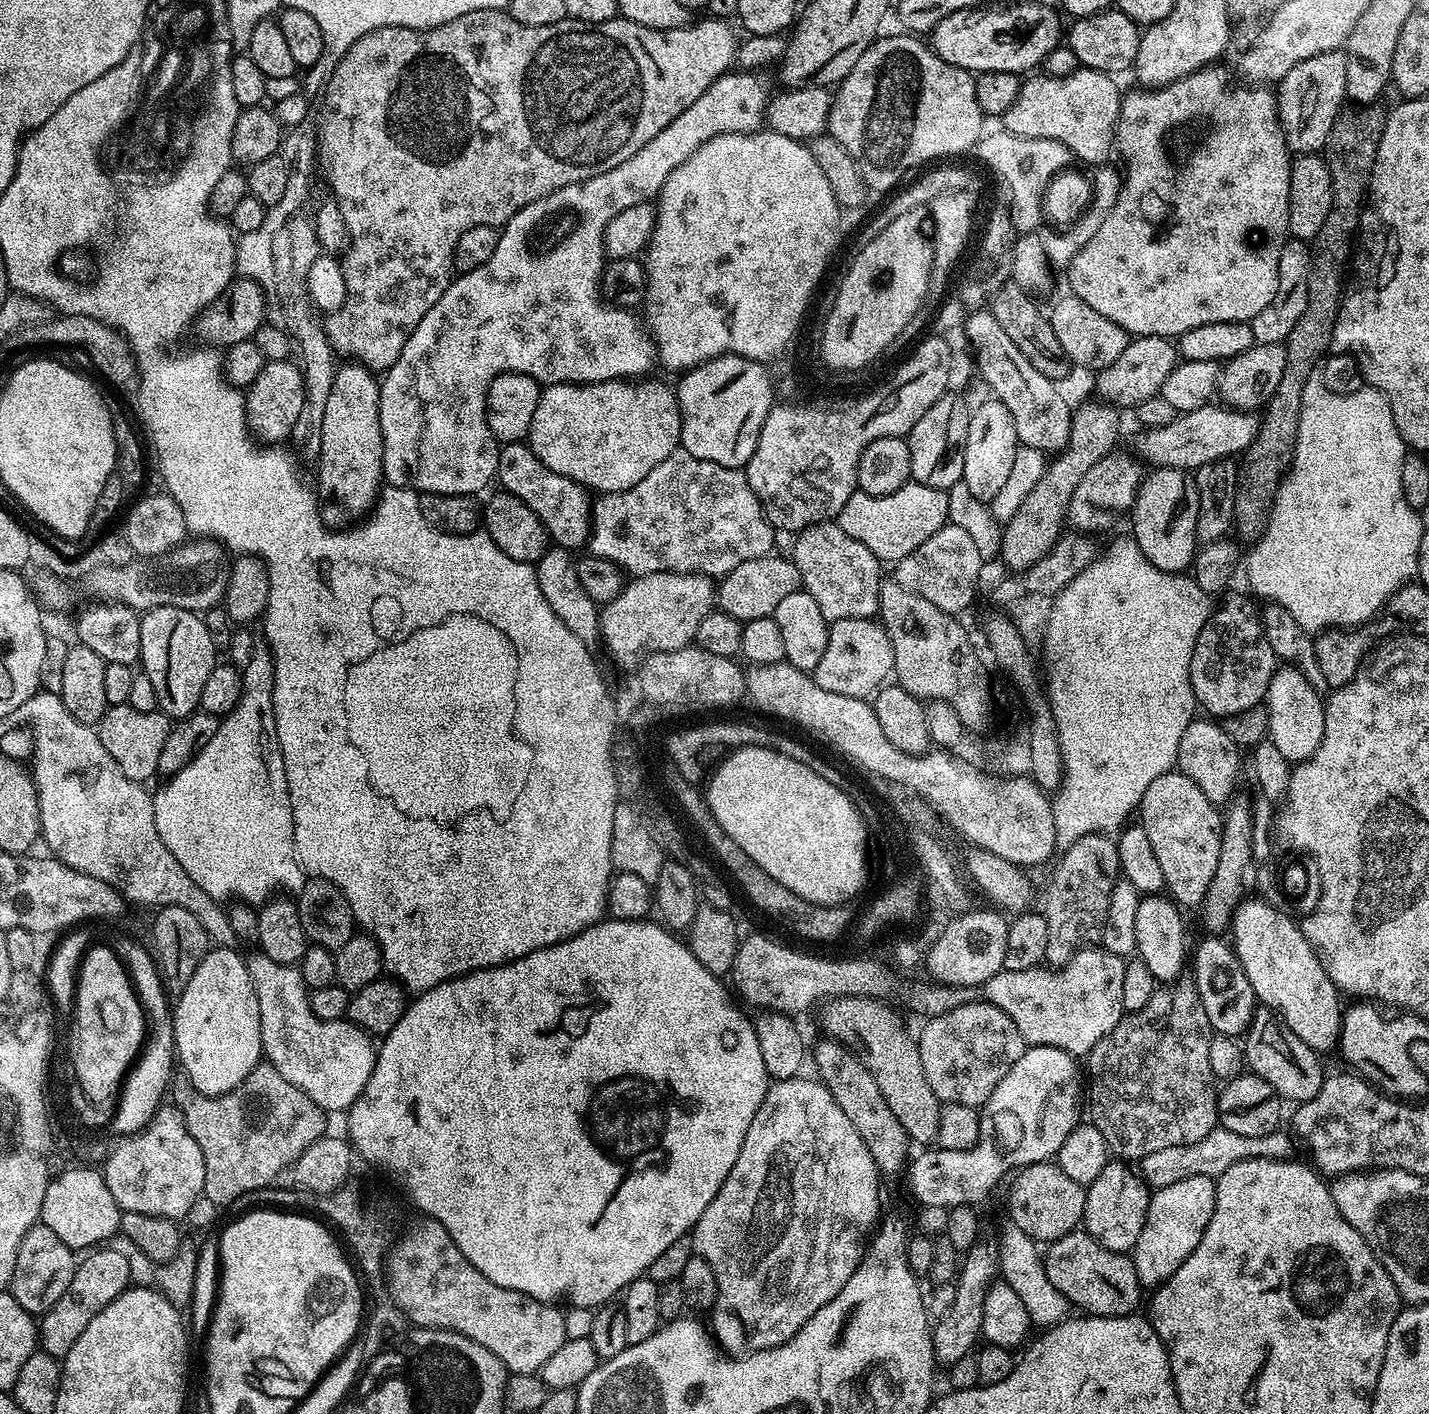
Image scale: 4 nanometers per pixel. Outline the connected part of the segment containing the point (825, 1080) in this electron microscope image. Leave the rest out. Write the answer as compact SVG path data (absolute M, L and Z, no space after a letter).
M823 1039L810 1052L811 1063L812 1060L816 1063L815 1075L826 1086L826 1090L830 1090L834 1102L838 1102L838 1107L844 1111L846 1118L854 1122L854 1130L858 1130L862 1142L866 1142L866 1150L870 1150L881 1173L885 1177L892 1176L895 1172L903 1173L910 1160L908 1131L902 1122L898 1122L898 1118L894 1118L894 1110L886 1106L886 1098L882 1090L878 1090L878 1082L874 1082L870 1070L859 1055L839 1040Z

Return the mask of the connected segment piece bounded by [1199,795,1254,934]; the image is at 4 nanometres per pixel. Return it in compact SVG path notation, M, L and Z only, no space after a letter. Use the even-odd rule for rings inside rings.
M1237 795L1223 809L1222 819L1222 850L1218 870L1214 870L1214 878L1210 882L1210 890L1206 890L1206 898L1199 909L1200 920L1208 927L1207 931L1212 934L1220 934L1231 925L1232 915L1245 897L1244 883L1249 883L1254 872L1254 859L1251 848L1251 832L1254 830L1252 821L1252 800L1247 796Z

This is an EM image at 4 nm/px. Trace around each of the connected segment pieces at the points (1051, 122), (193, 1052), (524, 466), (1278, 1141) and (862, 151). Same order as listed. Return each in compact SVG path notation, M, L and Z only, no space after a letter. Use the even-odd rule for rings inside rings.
M1081 67L1077 68L1074 74L1066 74L1062 78L1043 74L1029 75L1020 85L1018 98L1014 98L1014 106L1010 106L1010 110L1004 112L1003 131L1022 138L1044 138L1060 142L1077 161L1081 160L1084 164L1092 164L1091 166L1103 165L1107 161L1104 159L1108 155L1111 157L1114 152L1116 123L1122 99L1122 91L1120 92L1119 86L1112 80L1115 79L1107 72Z
M232 946L213 947L198 962L198 970L190 974L190 982L174 1000L172 1018L172 1035L176 1037L176 1054L183 1075L198 1091L207 1096L221 1096L234 1090L261 1063L264 1047L262 1046L262 1030L258 1014L258 994L254 990L254 982L250 978L245 957L236 953Z
M527 443L505 444L498 454L498 466L495 479L500 480L499 487L514 498L526 502L542 522L553 545L577 550L590 540L590 496L581 484L554 474L536 457Z
M1216 1127L1202 1138L1202 1142L1190 1142L1190 1146L1170 1146L1167 1150L1154 1150L1154 1154L1146 1154L1138 1161L1138 1174L1144 1179L1149 1189L1174 1186L1174 1182L1182 1182L1182 1178L1195 1176L1221 1176L1234 1162L1242 1162L1250 1158L1266 1158L1267 1160L1286 1160L1293 1155L1294 1140L1287 1131L1277 1130L1270 1134L1262 1134L1258 1138L1246 1138L1246 1134L1234 1134L1234 1130Z
M912 34L903 35L881 35L872 41L835 89L828 115L827 135L833 136L842 150L850 154L865 185L876 192L891 193L901 183L899 180L919 164L940 162L943 156L971 153L985 131L986 117L978 106L976 76L965 68L942 62L925 41L924 44L920 41L923 39Z

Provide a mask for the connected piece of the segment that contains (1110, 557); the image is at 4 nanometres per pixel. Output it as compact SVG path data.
M1128 538L1118 541L1105 556L1104 553L1097 555L1093 563L1082 570L1055 597L1058 602L1055 611L1052 612L1051 624L1049 624L1048 648L1042 652L1042 656L1043 659L1049 660L1046 695L1048 705L1052 707L1058 746L1064 767L1064 781L1061 782L1052 800L1054 830L1056 831L1057 845L1061 849L1066 849L1074 842L1078 842L1078 838L1089 836L1095 832L1115 833L1115 828L1131 812L1133 815L1139 809L1142 794L1146 794L1150 782L1154 782L1154 778L1162 778L1162 774L1173 771L1176 761L1172 758L1172 744L1168 744L1168 652L1188 652L1188 648L1194 648L1199 632L1214 611L1214 604L1208 601L1211 600L1209 593L1203 592L1191 575L1169 574L1158 570L1146 558L1146 554L1142 554L1140 547Z

